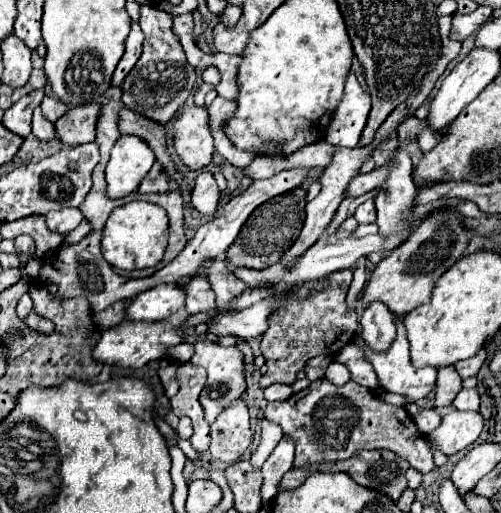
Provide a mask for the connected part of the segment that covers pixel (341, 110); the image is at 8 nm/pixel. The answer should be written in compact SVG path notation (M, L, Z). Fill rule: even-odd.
M350 72L348 80L346 80L344 98L328 126L326 142L334 144L334 146L356 148L360 134L366 126L368 112L370 112L370 96L360 88L354 72Z

